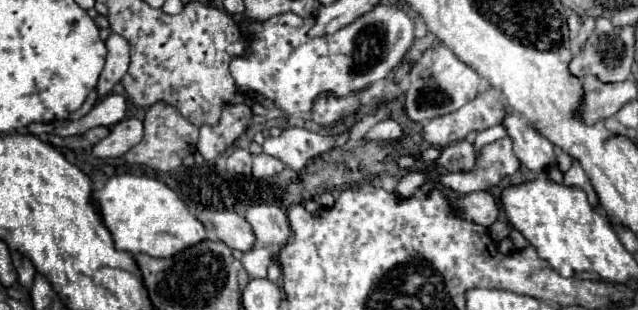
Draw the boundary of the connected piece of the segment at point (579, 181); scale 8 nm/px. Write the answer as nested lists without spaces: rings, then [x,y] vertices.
[[[574,160],[572,162],[572,168],[564,174],[564,186],[578,186],[578,188],[584,188],[584,184],[588,182],[588,176],[584,176],[584,170],[582,166]]]

